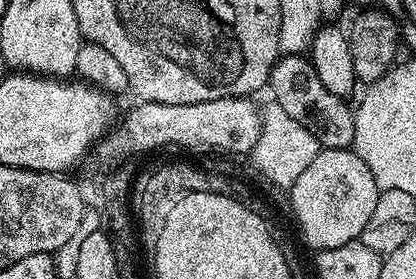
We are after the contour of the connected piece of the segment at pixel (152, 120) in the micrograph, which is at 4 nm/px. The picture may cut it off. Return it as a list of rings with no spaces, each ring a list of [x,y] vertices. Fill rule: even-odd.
[[[249,97],[204,100],[200,104],[138,102],[100,143],[100,150],[115,160],[129,159],[137,149],[167,141],[184,143],[184,151],[223,150],[226,154],[249,155],[260,136],[262,116]],[[122,122],[122,123],[121,123]]]

